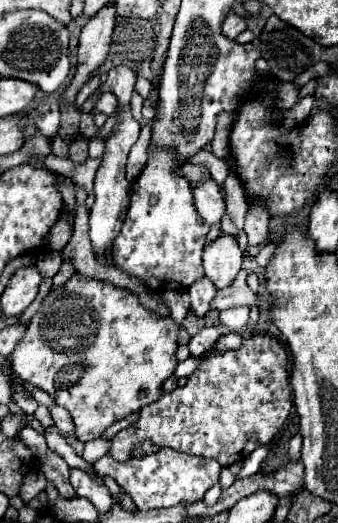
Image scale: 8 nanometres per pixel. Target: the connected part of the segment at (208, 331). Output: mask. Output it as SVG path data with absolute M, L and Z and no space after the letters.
M210 326L210 328L202 328L202 330L200 330L196 336L192 336L190 342L188 342L190 354L192 354L194 358L204 356L206 352L212 350L212 346L216 344L218 338L220 338L220 330L218 330L218 328L214 328L214 326Z

